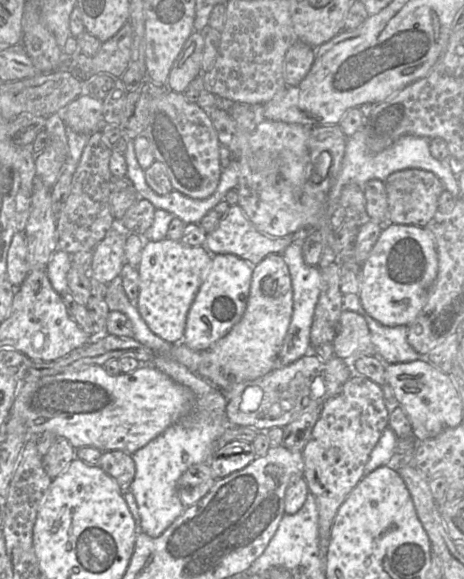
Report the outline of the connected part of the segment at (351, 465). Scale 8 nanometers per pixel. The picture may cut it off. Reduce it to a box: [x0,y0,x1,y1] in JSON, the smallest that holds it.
[301,374,388,558]

